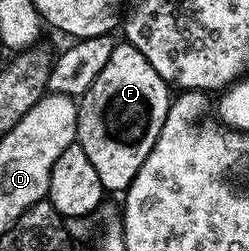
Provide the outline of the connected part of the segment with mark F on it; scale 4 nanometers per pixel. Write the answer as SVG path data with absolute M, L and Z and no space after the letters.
M120 42L112 47L105 70L97 74L93 86L81 98L77 137L89 162L93 162L93 170L97 170L97 178L101 178L104 193L126 193L133 178L137 178L137 170L149 158L149 150L153 150L161 126L165 126L172 99L161 74L133 45Z

